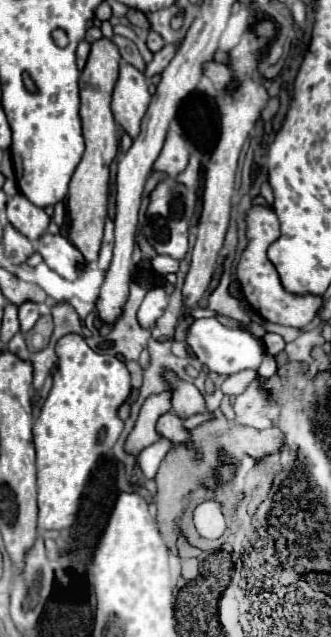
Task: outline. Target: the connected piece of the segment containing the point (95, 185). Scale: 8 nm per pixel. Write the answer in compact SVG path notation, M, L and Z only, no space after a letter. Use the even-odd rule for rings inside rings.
M99 39L91 45L91 53L87 59L87 65L79 77L81 87L81 125L83 125L83 137L85 137L85 153L81 157L81 163L77 165L71 183L69 183L69 195L67 195L67 235L69 241L81 251L85 265L91 261L97 261L101 239L103 239L103 223L107 217L108 193L109 193L109 165L117 155L119 147L119 135L117 125L111 115L111 93L119 75L119 51L109 39Z

